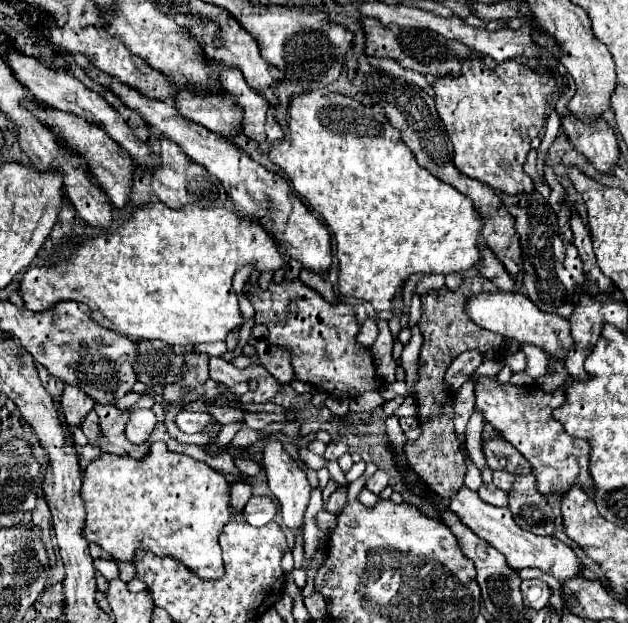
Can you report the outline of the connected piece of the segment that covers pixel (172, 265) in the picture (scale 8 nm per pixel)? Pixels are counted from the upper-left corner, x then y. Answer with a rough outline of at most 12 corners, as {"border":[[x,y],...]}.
{"border":[[161,202],[29,268],[63,300],[183,352],[243,326],[239,268],[271,236],[229,208]]}

